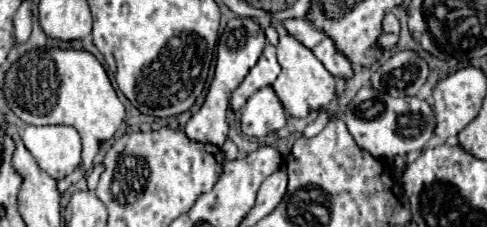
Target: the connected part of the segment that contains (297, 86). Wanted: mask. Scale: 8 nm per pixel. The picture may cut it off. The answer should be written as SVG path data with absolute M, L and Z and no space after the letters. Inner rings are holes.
M290 33L280 35L278 43L278 63L282 65L282 73L274 81L274 91L280 97L284 109L292 117L306 117L310 111L326 111L330 101L336 99L336 77L316 59L316 55L304 47Z

